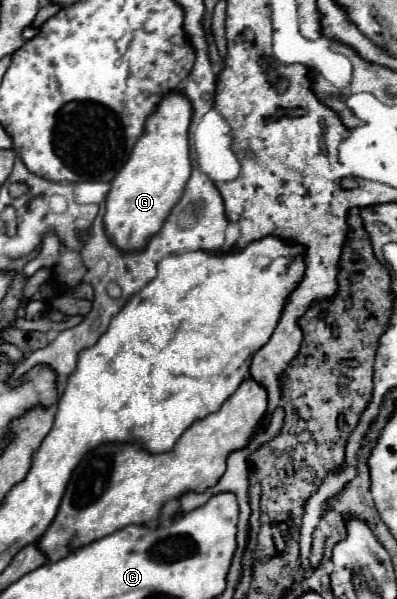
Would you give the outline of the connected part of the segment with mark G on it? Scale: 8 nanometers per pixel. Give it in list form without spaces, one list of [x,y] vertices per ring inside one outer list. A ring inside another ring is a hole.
[[[172,90],[164,94],[156,110],[148,116],[144,134],[138,138],[128,162],[112,180],[112,188],[106,196],[104,226],[120,250],[132,252],[144,248],[148,236],[162,228],[168,212],[176,200],[180,200],[184,184],[192,172],[188,148],[188,126],[192,114],[192,104],[182,92]]]

